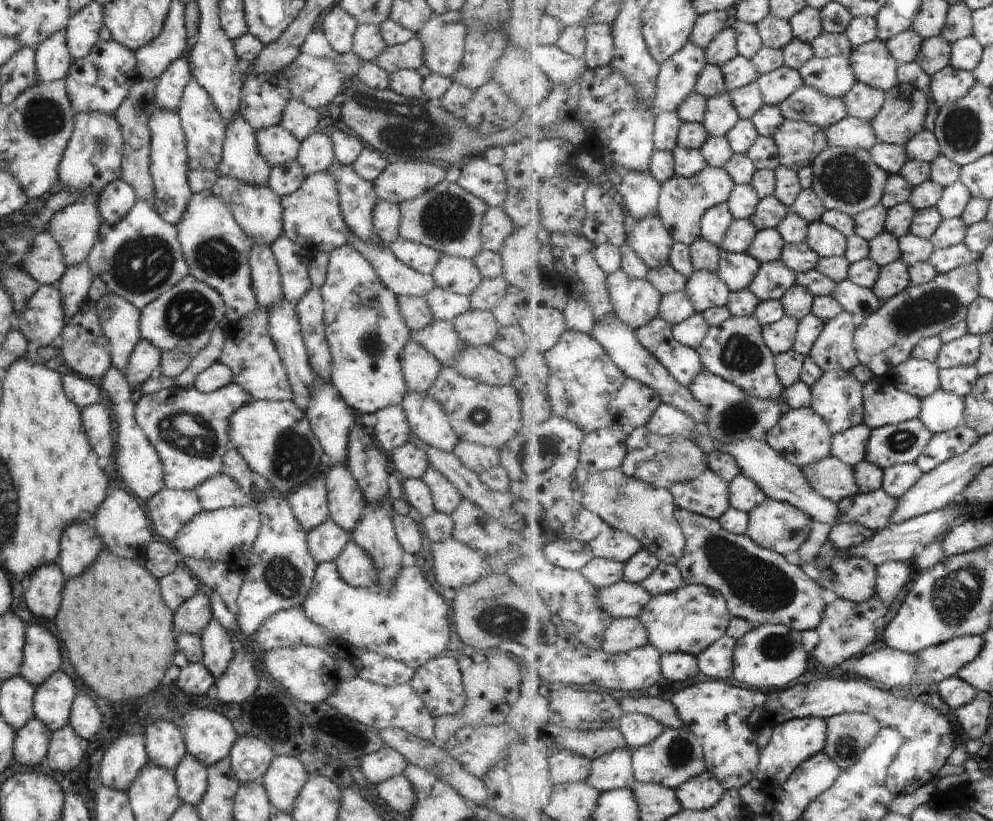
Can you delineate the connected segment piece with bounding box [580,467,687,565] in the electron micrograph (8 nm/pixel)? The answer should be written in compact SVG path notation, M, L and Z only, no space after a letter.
M622 467L590 473L581 485L584 504L603 518L610 527L633 534L643 542L644 549L657 554L661 562L677 565L685 556L687 536L677 517L678 506L673 491L628 476Z

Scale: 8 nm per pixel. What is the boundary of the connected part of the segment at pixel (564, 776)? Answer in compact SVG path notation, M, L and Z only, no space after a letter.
M561 750L551 756L551 775L555 785L588 782L593 772L593 759Z

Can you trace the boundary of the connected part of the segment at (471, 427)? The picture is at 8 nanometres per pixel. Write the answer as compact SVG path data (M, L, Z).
M444 366L427 394L445 410L450 418L450 426L460 441L466 440L498 450L505 442L514 438L523 426L520 396L511 385L493 387L466 378L454 369Z

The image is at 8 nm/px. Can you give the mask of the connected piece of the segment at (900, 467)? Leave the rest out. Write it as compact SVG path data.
M902 463L885 470L884 490L900 499L925 475L918 463Z

